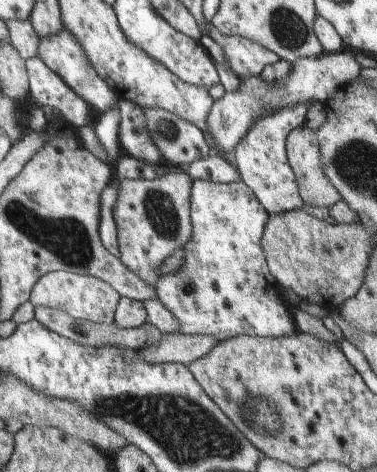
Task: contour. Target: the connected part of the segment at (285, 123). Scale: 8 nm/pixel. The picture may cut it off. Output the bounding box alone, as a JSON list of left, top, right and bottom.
[231,103,313,215]

